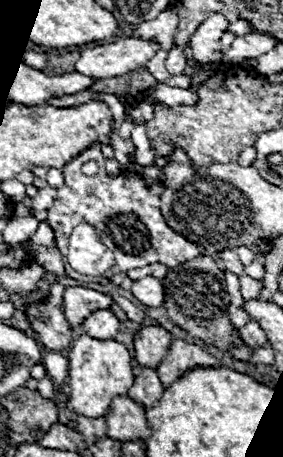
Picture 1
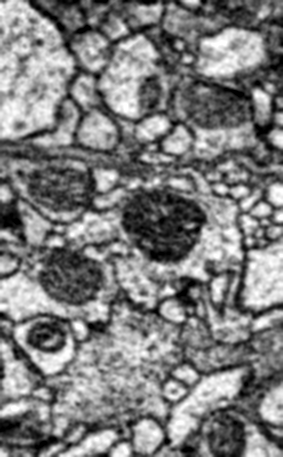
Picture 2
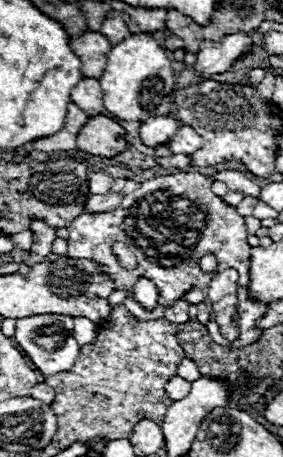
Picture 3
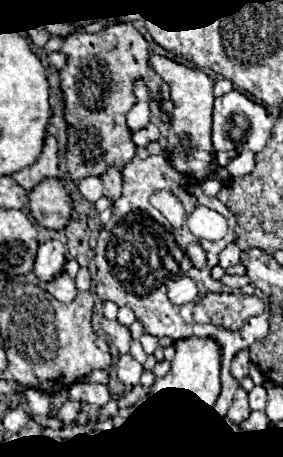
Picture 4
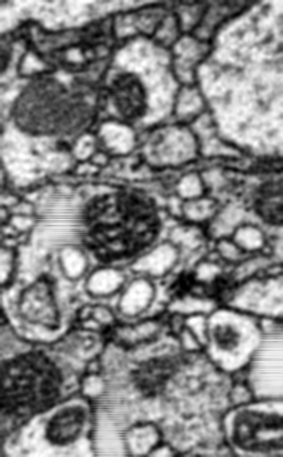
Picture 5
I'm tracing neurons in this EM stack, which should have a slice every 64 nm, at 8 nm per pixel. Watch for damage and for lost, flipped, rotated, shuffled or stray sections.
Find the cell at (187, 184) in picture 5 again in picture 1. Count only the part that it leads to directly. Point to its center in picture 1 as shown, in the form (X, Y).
(149, 291)

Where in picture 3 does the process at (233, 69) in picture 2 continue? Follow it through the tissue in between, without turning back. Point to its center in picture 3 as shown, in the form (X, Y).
(215, 58)

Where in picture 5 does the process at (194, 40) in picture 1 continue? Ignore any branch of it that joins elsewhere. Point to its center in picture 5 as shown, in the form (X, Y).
(138, 441)

